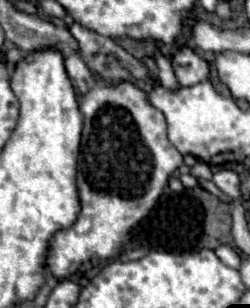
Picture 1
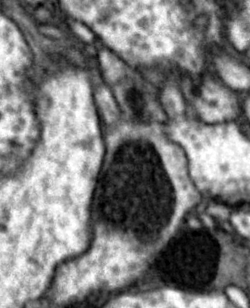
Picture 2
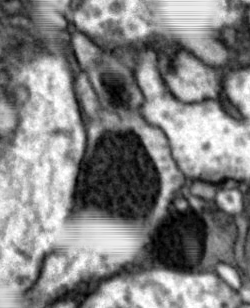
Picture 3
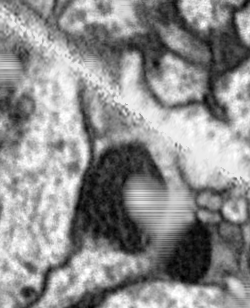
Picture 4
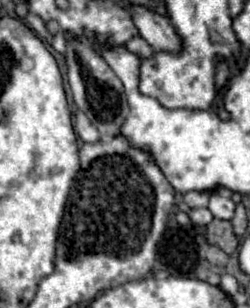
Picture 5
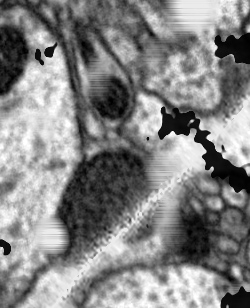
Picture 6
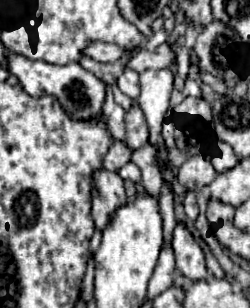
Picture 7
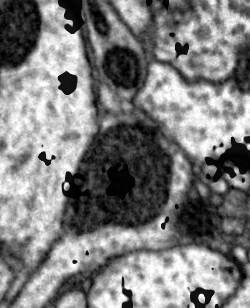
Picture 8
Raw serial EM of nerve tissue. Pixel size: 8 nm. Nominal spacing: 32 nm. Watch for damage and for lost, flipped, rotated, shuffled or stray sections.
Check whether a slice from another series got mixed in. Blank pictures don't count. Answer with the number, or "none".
7

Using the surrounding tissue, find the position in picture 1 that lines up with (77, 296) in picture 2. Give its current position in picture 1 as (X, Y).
(68, 269)

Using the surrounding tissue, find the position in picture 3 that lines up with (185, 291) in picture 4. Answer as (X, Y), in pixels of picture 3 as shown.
(180, 280)

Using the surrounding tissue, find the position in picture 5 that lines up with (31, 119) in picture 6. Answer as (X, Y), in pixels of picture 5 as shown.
(26, 129)

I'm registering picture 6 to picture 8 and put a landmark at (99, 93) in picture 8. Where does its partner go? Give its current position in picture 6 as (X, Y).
(85, 123)

